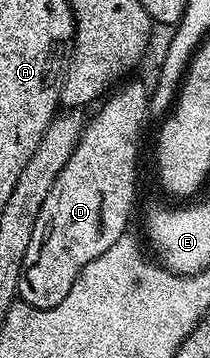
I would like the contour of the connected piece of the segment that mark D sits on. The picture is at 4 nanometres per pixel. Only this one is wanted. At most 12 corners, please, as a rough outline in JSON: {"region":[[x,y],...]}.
{"region":[[149,89],[84,124],[21,263],[18,300],[57,307],[128,232]]}

